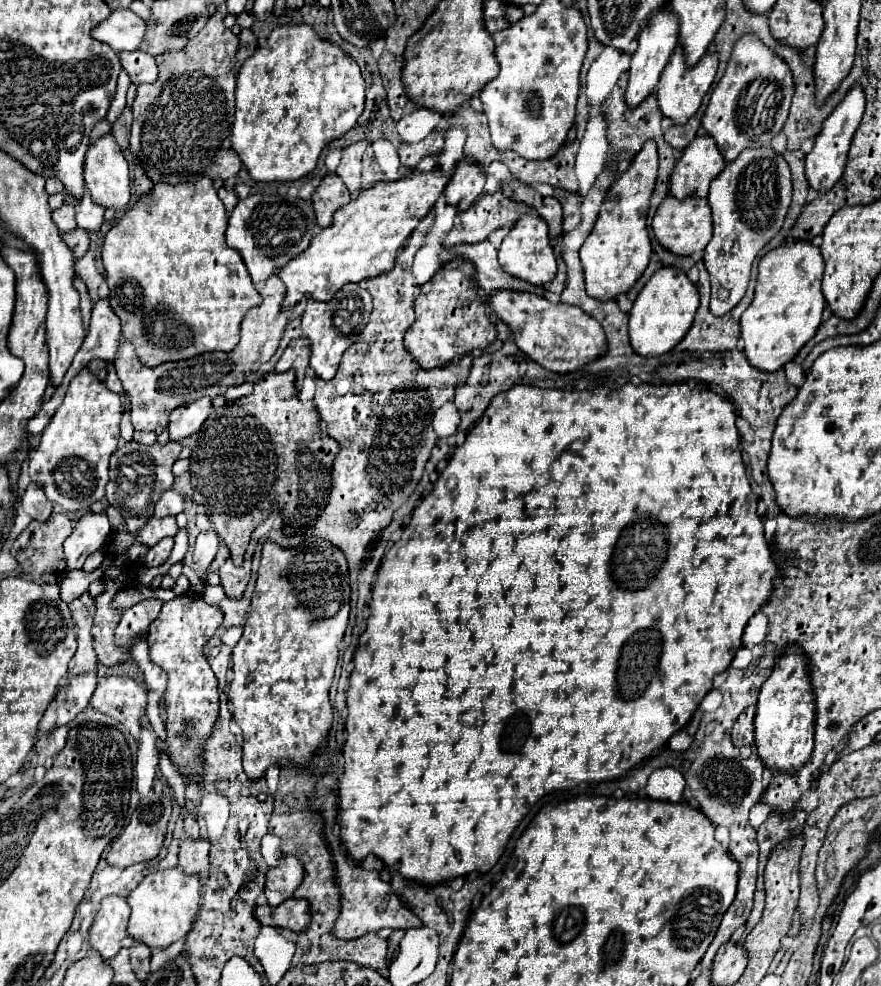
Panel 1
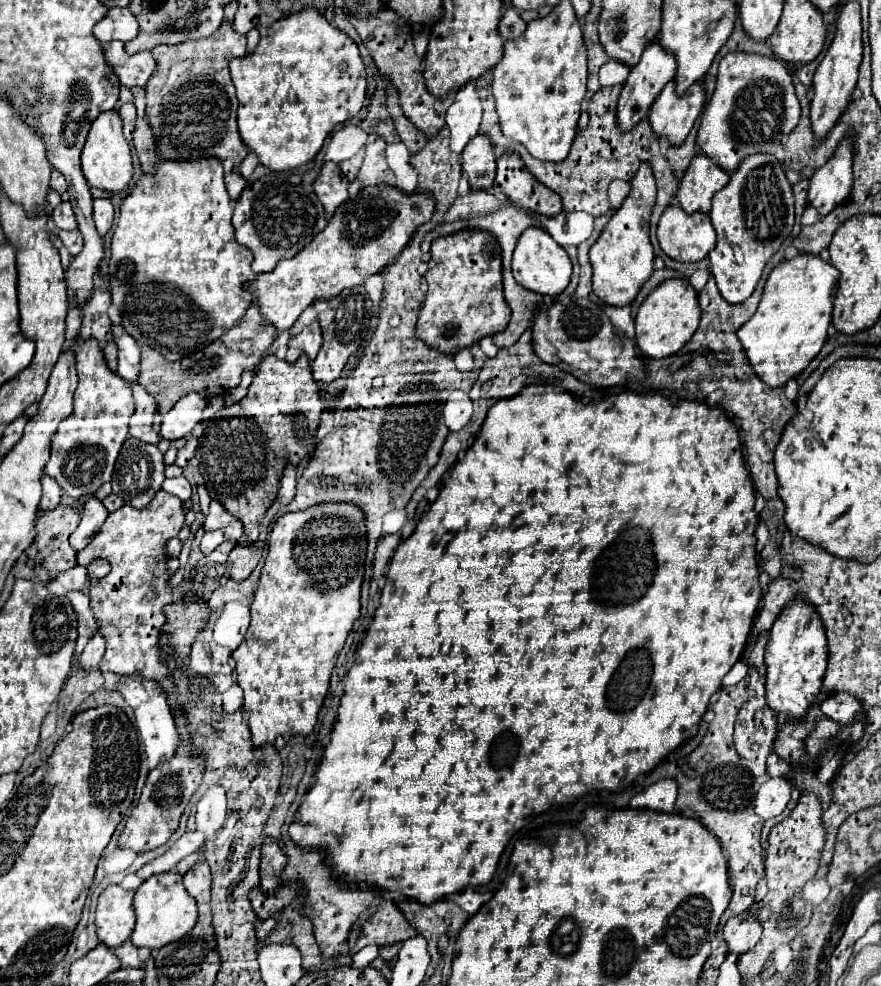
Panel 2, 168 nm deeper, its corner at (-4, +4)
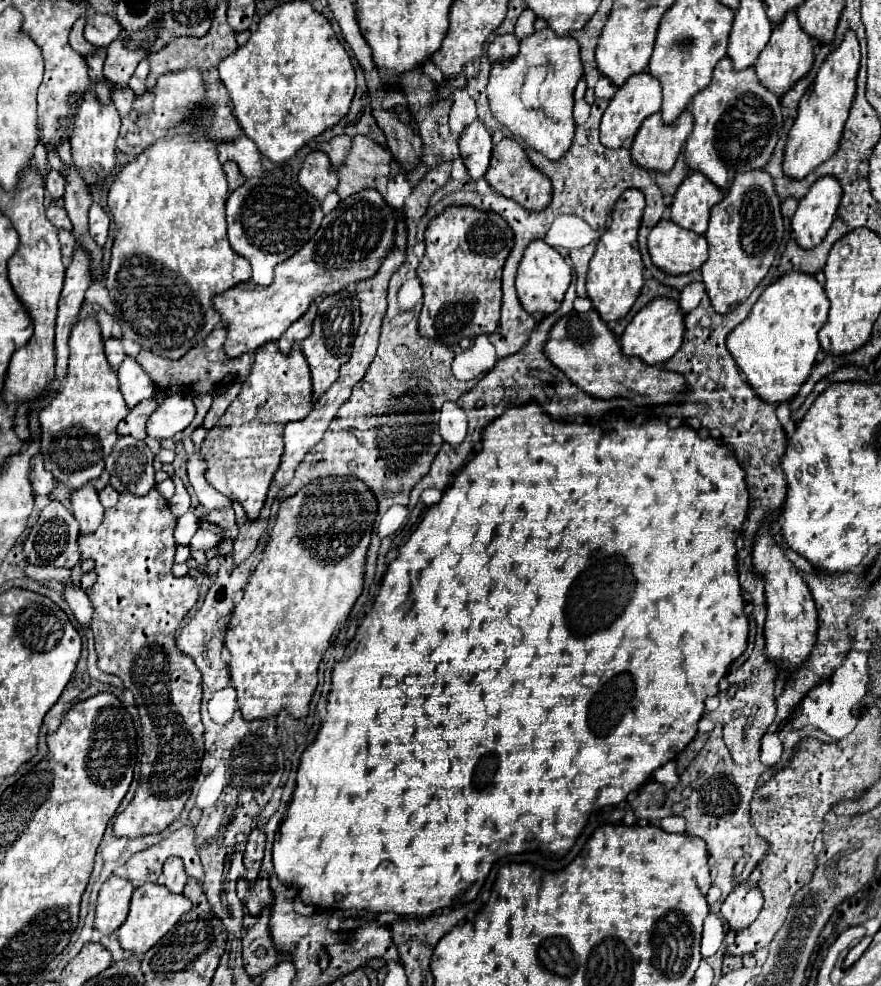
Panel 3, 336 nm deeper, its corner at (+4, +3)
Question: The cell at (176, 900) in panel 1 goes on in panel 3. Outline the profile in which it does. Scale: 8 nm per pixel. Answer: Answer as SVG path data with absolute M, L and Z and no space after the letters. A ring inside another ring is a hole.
M145 884L133 892L131 898L131 910L127 920L117 930L117 938L123 950L129 950L133 954L145 954L153 944L157 944L177 922L179 918L189 912L191 902L183 894L173 894L165 886L159 884Z

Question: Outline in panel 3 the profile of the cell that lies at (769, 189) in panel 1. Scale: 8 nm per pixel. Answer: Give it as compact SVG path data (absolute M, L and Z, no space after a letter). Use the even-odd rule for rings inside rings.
M753 170L753 172L735 176L725 198L711 208L711 220L709 220L709 230L707 230L705 238L709 244L709 258L701 266L703 284L705 284L707 296L711 300L711 306L715 308L715 312L727 314L749 298L749 294L757 288L757 284L769 272L773 258L779 250L779 244L783 238L783 216L781 216L781 208L779 208L779 198L773 190L773 178L763 170Z

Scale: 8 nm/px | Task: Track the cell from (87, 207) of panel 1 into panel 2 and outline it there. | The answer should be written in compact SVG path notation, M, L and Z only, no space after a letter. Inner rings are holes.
M109 199L93 201L93 221L99 235L105 235L113 225L113 205Z

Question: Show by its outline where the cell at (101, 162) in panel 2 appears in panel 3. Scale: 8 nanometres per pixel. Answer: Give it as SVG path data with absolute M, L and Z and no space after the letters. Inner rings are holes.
M91 88L79 108L77 108L77 118L75 118L75 128L73 128L73 136L71 136L71 150L73 150L73 162L77 166L77 170L81 172L81 176L85 178L87 184L97 184L97 182L105 182L115 168L115 140L119 136L119 126L121 126L121 118L119 112L113 104L105 106L97 100L95 90Z

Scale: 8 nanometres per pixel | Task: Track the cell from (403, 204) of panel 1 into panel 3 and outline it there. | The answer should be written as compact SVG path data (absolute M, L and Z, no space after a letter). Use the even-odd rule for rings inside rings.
M363 190L341 200L339 206L323 218L313 240L289 260L277 264L271 286L261 288L253 282L243 282L217 294L213 304L227 328L227 340L223 344L225 354L239 358L247 352L255 352L265 342L277 340L293 320L299 320L299 316L307 312L317 296L329 296L351 282L371 278L393 248L395 224L395 208L387 206L379 192Z

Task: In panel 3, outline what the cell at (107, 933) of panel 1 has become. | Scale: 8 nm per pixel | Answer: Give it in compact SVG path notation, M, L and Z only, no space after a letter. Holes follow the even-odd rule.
M111 876L103 884L97 898L97 916L95 916L95 928L101 934L113 934L125 922L133 890L135 890L133 884L121 876Z

